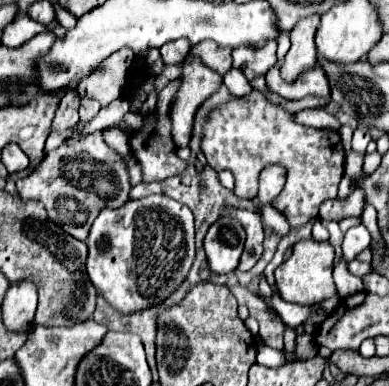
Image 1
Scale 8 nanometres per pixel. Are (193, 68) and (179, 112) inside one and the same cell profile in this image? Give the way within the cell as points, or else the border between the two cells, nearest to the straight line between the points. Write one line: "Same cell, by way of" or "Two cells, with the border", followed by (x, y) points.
Same cell, by way of (192, 90)

